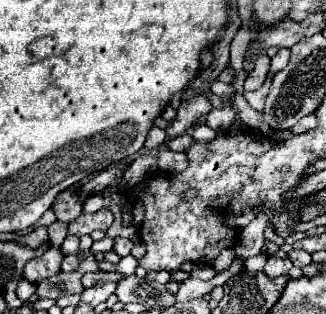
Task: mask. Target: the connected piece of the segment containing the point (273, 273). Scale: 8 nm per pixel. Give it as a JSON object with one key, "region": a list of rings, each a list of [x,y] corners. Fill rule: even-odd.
{"region":[[[269,257],[267,259],[267,263],[265,263],[265,273],[269,275],[269,277],[279,277],[279,275],[285,275],[285,273],[289,273],[289,269],[293,267],[293,263],[291,263],[291,259],[277,259],[277,257]]]}

